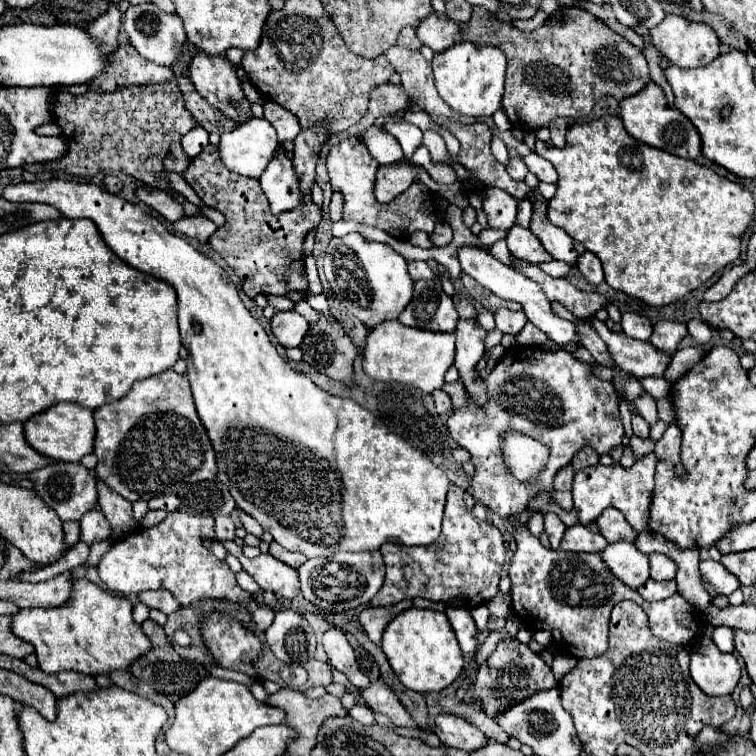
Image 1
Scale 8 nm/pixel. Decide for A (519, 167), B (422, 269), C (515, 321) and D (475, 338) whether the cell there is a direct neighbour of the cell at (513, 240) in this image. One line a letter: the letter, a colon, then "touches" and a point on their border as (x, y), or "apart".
A: apart
B: apart
C: apart
D: apart

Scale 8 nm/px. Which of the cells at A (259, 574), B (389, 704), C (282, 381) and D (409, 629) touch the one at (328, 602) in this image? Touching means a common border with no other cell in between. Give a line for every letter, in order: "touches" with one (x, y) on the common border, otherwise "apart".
A: touches (299, 581)
B: apart
C: touches (340, 551)
D: apart

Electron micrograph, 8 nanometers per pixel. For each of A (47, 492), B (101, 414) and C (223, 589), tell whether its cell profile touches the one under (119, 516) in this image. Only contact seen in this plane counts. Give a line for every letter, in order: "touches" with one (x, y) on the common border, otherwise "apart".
A: touches (96, 490)
B: touches (113, 490)
C: touches (126, 535)

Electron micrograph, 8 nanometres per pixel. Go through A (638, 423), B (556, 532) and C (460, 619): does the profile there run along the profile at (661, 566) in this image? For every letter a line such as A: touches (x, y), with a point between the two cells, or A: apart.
A: apart
B: apart
C: apart

